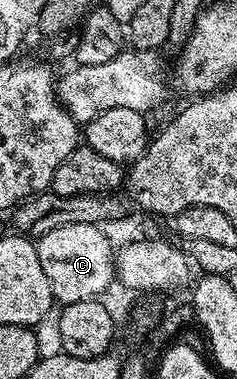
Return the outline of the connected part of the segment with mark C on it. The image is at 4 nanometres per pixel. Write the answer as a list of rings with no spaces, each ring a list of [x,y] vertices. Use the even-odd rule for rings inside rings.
[[[65,224],[45,232],[35,242],[41,268],[49,280],[51,297],[56,303],[68,306],[81,300],[98,299],[110,288],[115,277],[115,250],[102,234],[102,229],[93,224]]]

